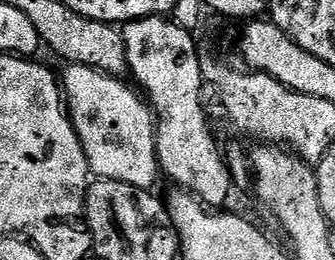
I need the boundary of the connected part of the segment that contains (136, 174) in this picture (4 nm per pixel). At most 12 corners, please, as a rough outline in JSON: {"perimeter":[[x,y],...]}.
{"perimeter":[[70,64],[64,105],[91,175],[153,191],[156,115],[121,77]]}

